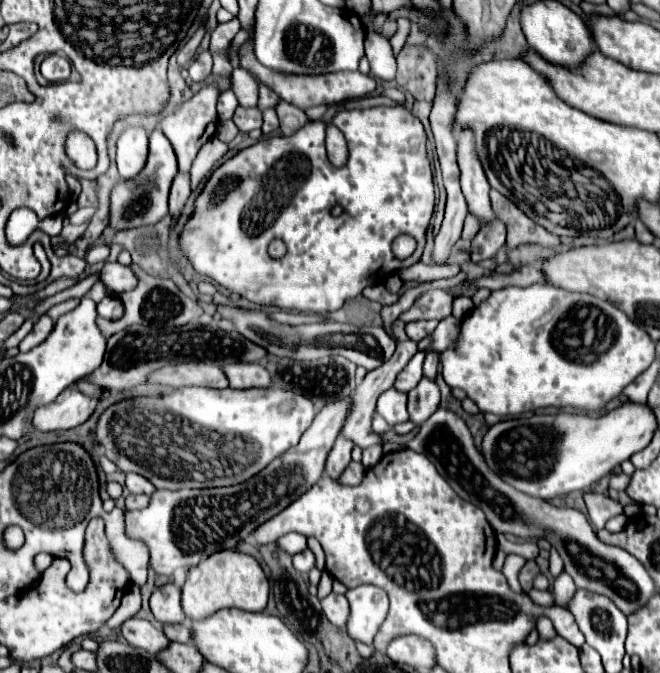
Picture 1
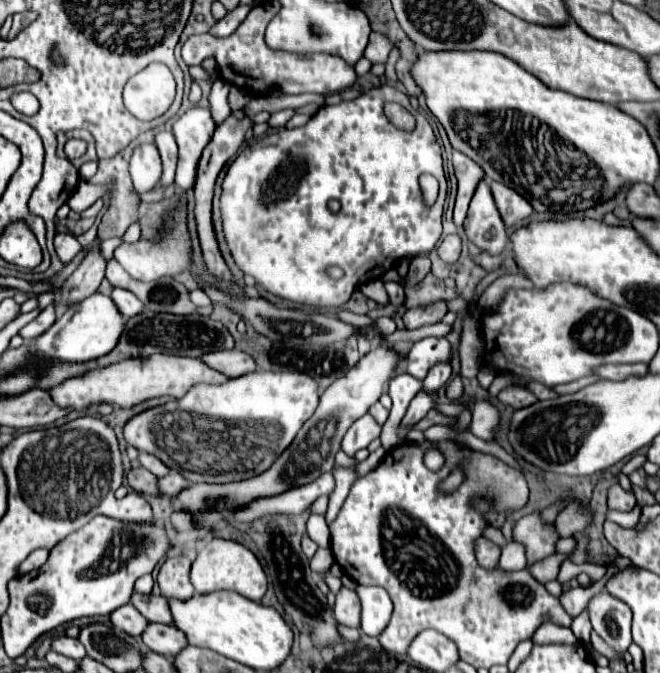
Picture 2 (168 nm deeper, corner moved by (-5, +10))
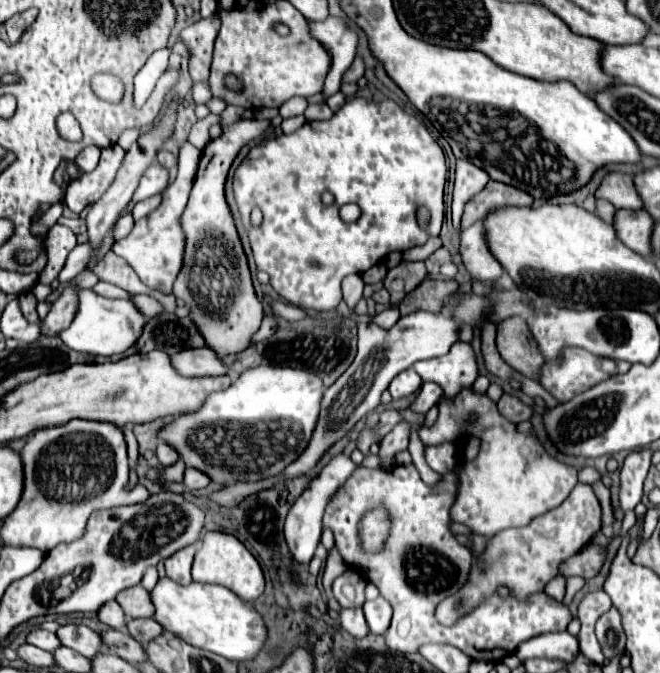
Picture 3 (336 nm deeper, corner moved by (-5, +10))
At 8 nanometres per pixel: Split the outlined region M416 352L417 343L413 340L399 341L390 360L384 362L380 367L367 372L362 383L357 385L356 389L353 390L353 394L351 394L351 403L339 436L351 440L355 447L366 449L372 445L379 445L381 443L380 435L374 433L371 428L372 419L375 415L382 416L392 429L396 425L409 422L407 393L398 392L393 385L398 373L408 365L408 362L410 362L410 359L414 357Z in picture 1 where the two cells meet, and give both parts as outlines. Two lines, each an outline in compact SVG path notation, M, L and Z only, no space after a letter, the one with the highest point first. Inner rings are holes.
M407 339L406 341L399 341L390 360L384 362L380 367L367 372L362 383L357 385L356 389L353 390L353 394L351 394L351 403L344 424L340 429L339 436L351 440L355 447L360 447L361 449L366 449L372 445L379 445L381 443L380 435L374 433L371 428L372 419L375 416L376 401L382 392L393 387L396 376L408 365L408 362L410 362L410 359L414 357L416 352L417 343L413 340Z
M394 387L382 392L375 405L375 415L380 415L392 429L396 425L409 422L407 393L398 392Z

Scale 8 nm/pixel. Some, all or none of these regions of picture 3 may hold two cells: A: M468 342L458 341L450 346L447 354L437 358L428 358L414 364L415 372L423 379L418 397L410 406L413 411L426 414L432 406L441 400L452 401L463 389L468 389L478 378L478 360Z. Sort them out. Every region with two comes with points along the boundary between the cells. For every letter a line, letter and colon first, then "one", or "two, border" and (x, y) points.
A: two, border (423, 381), (434, 381), (441, 388), (442, 399)

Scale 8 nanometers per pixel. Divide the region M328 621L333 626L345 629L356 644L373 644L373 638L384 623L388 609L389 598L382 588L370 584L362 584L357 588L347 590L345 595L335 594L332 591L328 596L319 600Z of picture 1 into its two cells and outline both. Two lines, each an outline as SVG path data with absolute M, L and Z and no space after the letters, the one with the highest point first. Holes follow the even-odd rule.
M362 584L347 590L345 596L350 609L345 627L347 634L356 644L372 645L389 609L388 595L378 586Z
M332 591L328 596L319 600L328 621L333 626L345 629L348 617L350 615L349 603L345 595L335 594Z

